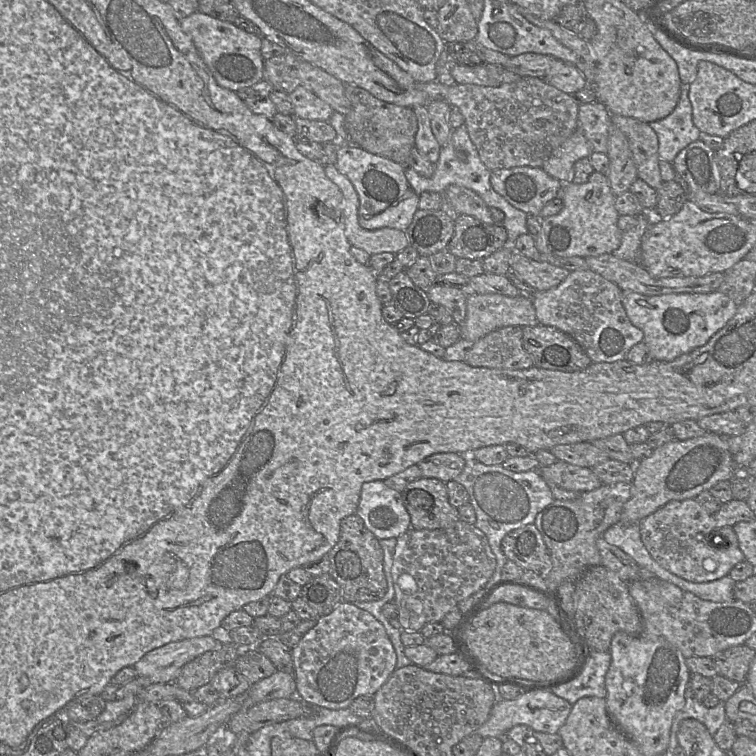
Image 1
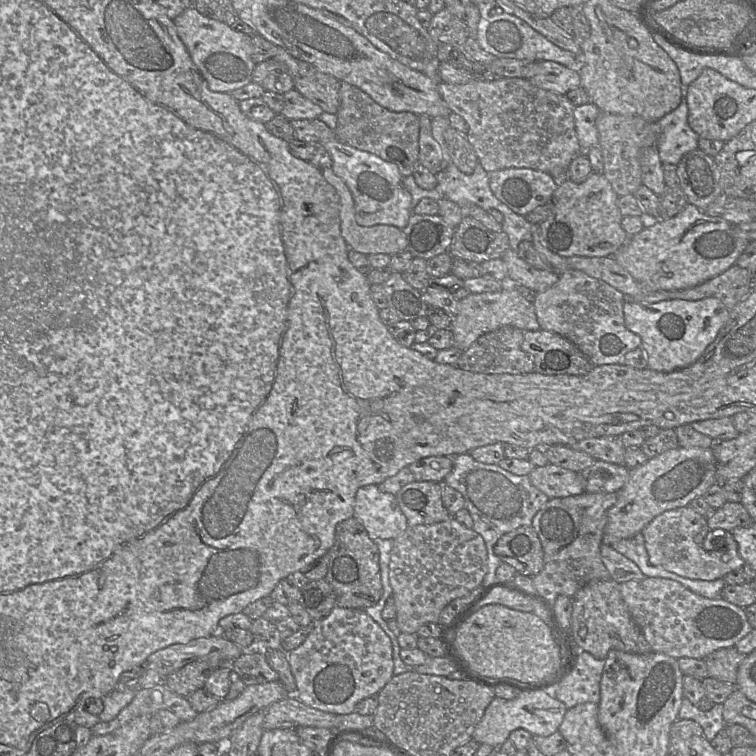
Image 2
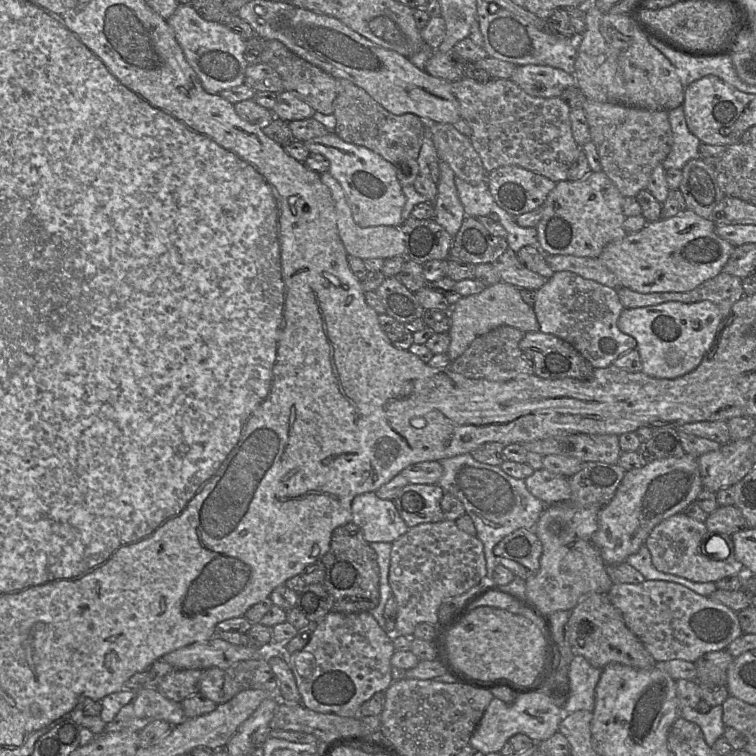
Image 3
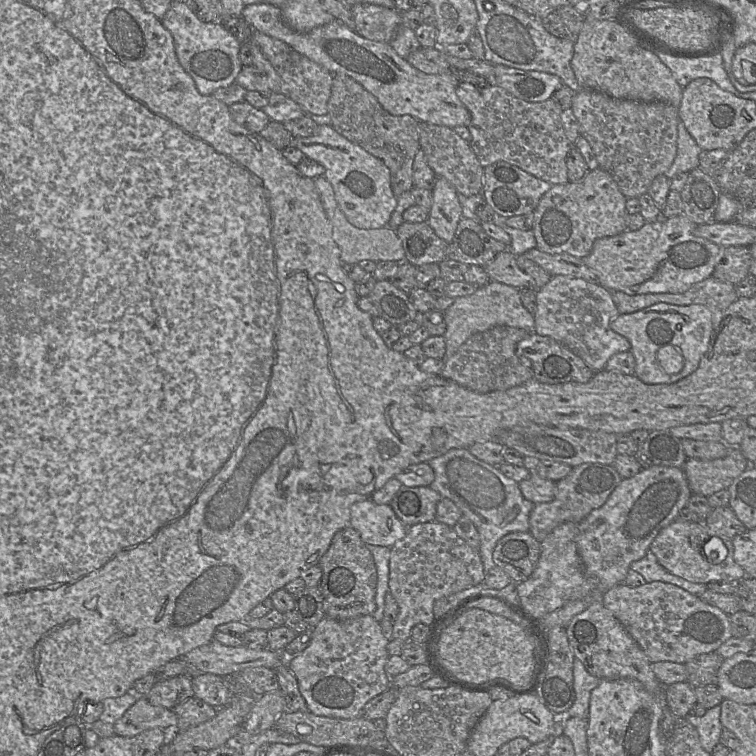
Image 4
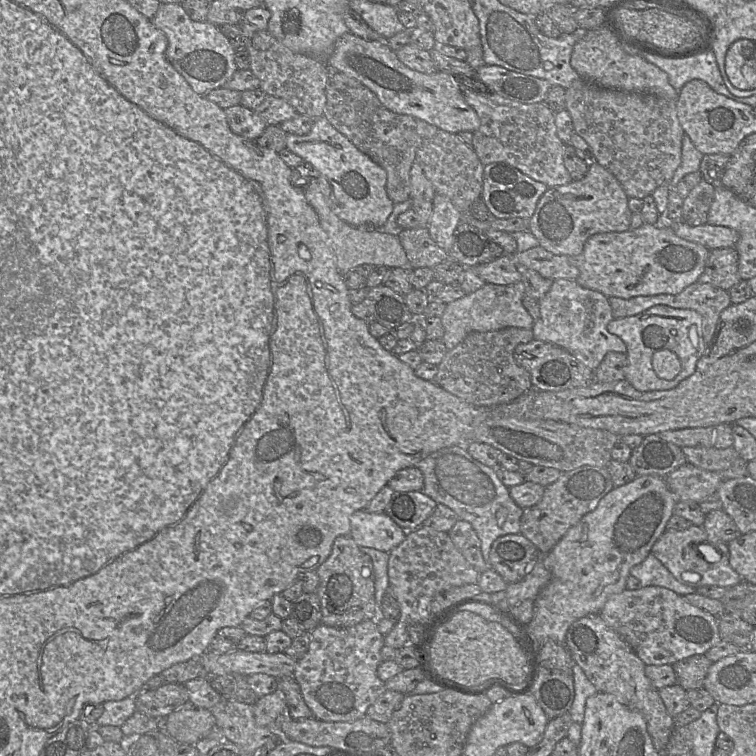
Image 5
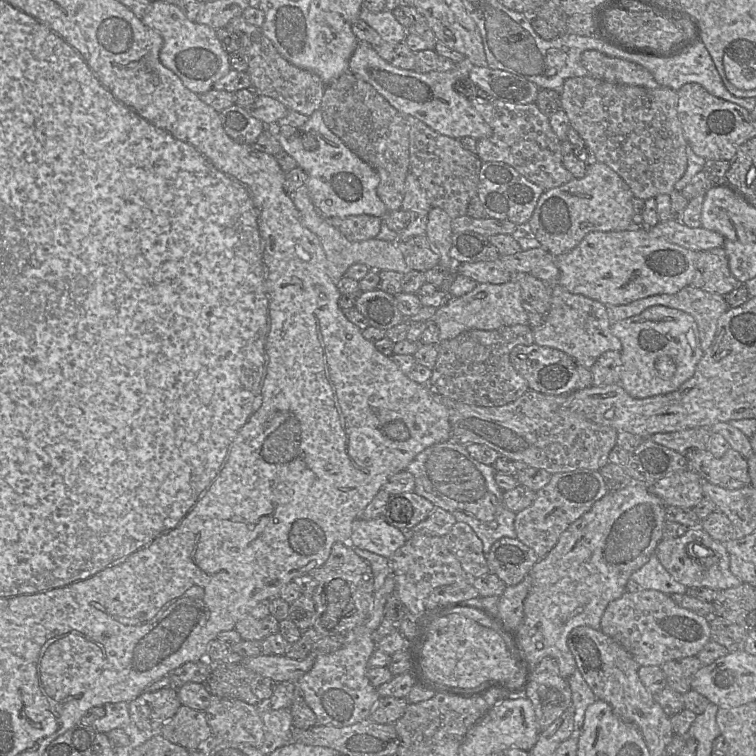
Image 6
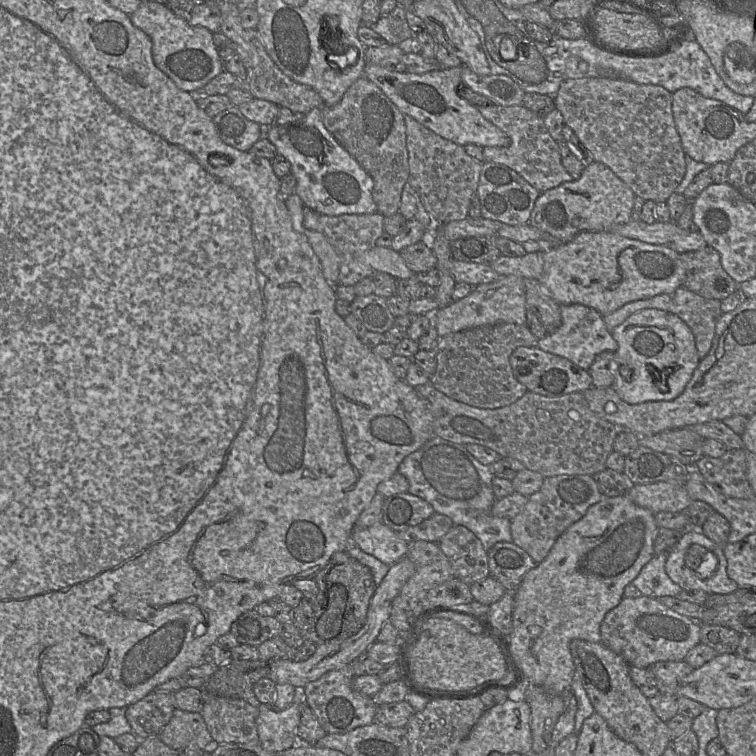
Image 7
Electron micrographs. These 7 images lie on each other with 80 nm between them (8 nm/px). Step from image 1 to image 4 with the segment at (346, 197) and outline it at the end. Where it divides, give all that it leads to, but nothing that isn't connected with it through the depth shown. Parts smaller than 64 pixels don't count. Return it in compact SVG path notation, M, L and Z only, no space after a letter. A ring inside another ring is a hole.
M322 175L313 179L314 185L320 196L324 211L332 226L333 239L341 252L341 261L344 265L358 264L363 260L378 262L395 261L401 263L405 261L405 251L396 230L389 227L377 229L360 229L353 226L341 211L335 196L332 185Z

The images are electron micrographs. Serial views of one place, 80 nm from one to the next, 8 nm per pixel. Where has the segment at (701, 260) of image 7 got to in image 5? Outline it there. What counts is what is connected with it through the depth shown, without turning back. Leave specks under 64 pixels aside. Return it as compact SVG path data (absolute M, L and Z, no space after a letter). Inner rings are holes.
M732 247L714 249L709 252L704 271L698 282L728 291L741 280L738 272L738 253Z

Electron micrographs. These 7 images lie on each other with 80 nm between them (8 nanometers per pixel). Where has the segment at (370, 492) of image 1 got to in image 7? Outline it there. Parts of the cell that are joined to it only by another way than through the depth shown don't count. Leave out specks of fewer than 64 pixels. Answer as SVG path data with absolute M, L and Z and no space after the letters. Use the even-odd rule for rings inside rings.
M382 522L367 528L356 528L351 534L352 542L365 553L391 566L406 556L408 544Z

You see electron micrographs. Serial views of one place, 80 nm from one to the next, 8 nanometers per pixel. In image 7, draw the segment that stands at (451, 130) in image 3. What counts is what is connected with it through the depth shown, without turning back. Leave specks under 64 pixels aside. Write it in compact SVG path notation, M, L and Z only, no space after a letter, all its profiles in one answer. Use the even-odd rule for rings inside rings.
M405 115L404 120L409 164L407 182L418 193L424 208L435 223L445 224L454 220L463 220L468 216L470 200L476 194L483 162L468 155L463 146L435 134L413 117Z

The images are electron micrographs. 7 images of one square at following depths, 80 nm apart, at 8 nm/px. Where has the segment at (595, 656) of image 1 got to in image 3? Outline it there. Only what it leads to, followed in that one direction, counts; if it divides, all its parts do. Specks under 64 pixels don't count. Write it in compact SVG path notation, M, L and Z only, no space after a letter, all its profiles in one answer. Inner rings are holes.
M575 655L569 667L569 699L563 708L563 719L570 713L586 710L593 712L595 688L602 669L595 668L580 655Z

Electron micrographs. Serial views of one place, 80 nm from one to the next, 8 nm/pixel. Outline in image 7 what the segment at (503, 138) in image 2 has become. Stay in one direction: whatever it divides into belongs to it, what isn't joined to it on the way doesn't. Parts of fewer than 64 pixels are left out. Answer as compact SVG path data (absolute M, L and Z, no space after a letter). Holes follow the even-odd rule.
M490 104L476 106L485 119L493 123L510 138L507 147L483 147L484 161L503 164L517 172L540 193L574 180L561 162L558 142L552 138L543 118L521 105L502 106Z

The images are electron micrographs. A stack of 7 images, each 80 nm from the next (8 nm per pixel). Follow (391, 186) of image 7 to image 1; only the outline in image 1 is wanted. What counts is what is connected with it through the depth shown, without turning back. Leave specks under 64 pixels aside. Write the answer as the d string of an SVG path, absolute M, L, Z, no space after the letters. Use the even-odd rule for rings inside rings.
M345 85L345 95L351 103L351 110L345 115L344 122L349 141L367 152L409 167L407 161L415 147L415 135L418 130L418 121L413 109L379 100L358 86Z

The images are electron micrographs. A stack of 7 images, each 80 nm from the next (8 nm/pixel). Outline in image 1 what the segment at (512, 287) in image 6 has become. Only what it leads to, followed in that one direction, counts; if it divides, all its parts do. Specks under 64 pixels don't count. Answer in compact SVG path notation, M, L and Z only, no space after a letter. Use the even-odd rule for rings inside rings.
M475 294L467 297L466 319L459 327L461 338L475 342L500 328L538 324L532 296Z

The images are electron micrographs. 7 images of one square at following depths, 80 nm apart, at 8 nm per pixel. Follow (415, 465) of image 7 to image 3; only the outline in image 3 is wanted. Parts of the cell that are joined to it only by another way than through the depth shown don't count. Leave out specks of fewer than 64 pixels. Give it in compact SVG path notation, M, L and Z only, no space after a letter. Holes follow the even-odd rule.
M471 453L456 455L439 461L443 474L438 485L444 493L457 497L464 505L465 512L472 519L476 536L481 540L486 559L485 583L492 580L494 568L498 565L493 549L508 534L519 528L533 529L545 509L545 503L533 496L523 479L506 474L500 466L481 463Z

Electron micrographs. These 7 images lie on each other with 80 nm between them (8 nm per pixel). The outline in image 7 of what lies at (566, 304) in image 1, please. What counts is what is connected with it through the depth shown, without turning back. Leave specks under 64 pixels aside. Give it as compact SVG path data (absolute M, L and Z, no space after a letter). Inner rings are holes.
M570 304L561 305L560 314L560 327L554 333L548 333L538 340L537 347L541 350L566 358L587 371L598 354L617 351L618 343L607 329L603 316L596 310L581 304Z

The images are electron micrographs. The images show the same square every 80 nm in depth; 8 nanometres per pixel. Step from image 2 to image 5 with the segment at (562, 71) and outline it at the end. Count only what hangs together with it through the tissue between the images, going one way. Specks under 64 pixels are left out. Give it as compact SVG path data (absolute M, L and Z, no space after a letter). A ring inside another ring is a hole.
M497 65L480 66L476 69L476 78L487 86L489 92L523 104L542 102L552 86L545 79Z

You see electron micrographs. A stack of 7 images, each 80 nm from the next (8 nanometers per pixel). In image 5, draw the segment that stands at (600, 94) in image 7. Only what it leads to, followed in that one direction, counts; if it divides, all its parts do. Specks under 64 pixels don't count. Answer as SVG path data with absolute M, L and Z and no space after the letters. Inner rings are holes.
M583 79L571 83L566 89L565 100L566 110L572 118L574 132L591 147L597 163L616 177L628 198L644 199L657 187L669 184L681 163L684 135L677 116L676 100L661 98L653 94L609 89Z

